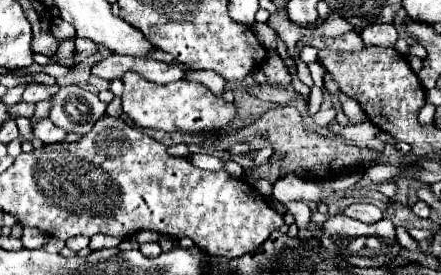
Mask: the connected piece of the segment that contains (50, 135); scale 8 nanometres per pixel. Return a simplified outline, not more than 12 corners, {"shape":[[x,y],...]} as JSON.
{"shape":[[50,119],[32,125],[34,137],[42,143],[60,143],[66,131]]}

